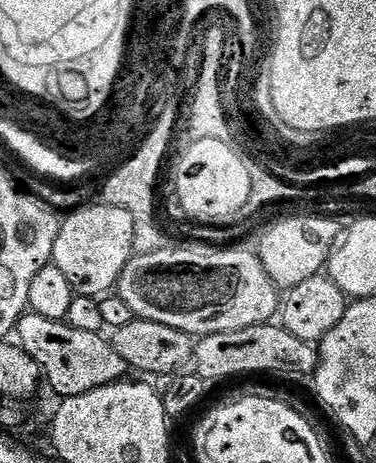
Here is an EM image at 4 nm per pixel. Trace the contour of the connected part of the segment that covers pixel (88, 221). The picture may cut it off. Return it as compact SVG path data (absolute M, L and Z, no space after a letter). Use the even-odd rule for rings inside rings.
M87 203L61 218L52 264L72 283L80 297L101 298L117 286L118 277L134 256L133 225L135 216L124 207L105 203Z

